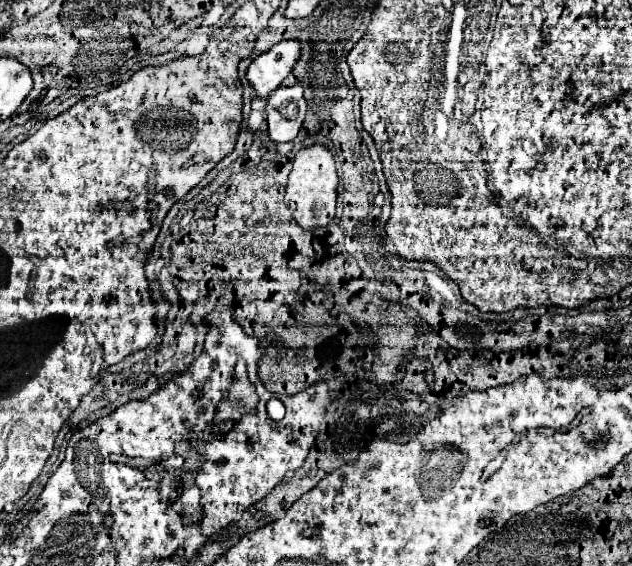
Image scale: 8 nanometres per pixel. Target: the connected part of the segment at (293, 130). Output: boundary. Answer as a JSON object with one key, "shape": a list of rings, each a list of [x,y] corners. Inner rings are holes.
{"shape":[[[279,86],[267,98],[267,124],[269,136],[275,142],[291,142],[305,118],[307,102],[303,98],[303,86]]]}

